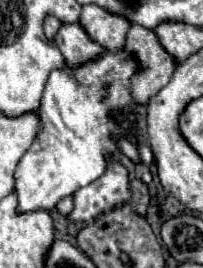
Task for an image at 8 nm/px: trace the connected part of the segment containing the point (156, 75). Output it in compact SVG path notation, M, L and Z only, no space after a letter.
M138 24L130 26L124 48L136 52L136 58L144 64L144 68L132 76L132 96L138 104L146 104L168 84L176 70L176 60L162 48L154 30Z

